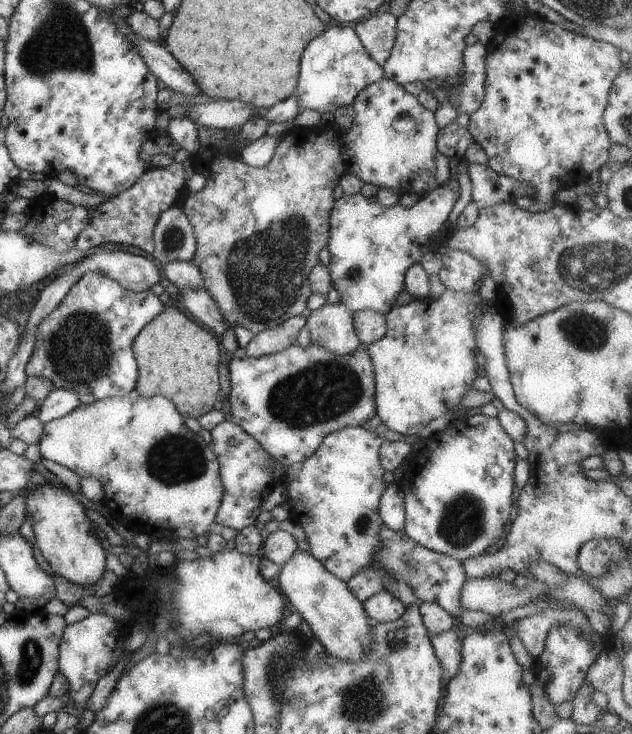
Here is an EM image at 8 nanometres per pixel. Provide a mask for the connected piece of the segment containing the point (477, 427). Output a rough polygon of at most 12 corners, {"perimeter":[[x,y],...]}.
{"perimeter":[[456,415],[398,484],[413,542],[459,562],[502,540],[513,441]]}

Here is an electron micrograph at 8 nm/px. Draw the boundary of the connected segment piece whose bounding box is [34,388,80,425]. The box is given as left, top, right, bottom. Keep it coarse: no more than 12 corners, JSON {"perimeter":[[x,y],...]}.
{"perimeter":[[52,388],[37,405],[42,425],[71,412],[79,395],[65,388]]}

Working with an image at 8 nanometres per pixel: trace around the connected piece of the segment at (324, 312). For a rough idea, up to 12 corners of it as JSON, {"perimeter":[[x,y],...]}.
{"perimeter":[[343,304],[311,311],[311,342],[331,354],[353,354],[360,344],[352,312]]}

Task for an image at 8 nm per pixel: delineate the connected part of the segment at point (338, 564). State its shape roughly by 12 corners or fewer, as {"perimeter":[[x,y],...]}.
{"perimeter":[[334,430],[287,466],[289,516],[344,583],[377,564],[382,441]]}

